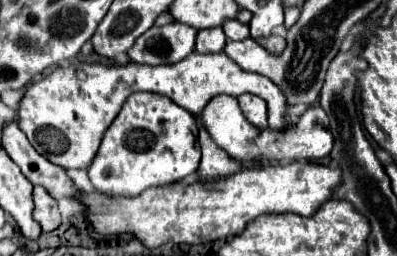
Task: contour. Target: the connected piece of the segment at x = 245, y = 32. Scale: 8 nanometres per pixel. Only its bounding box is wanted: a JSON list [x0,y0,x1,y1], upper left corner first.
[223,19,249,41]

